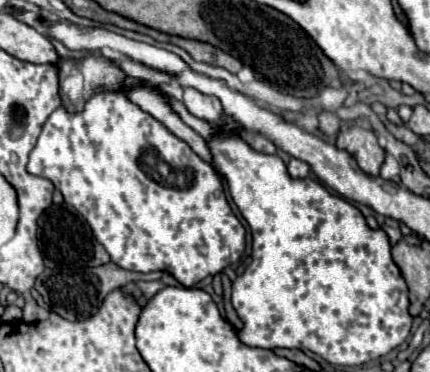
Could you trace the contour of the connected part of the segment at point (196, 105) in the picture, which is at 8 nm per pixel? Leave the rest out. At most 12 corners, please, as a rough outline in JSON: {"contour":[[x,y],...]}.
{"contour":[[185,88],[183,104],[193,116],[217,122],[217,98]]}

